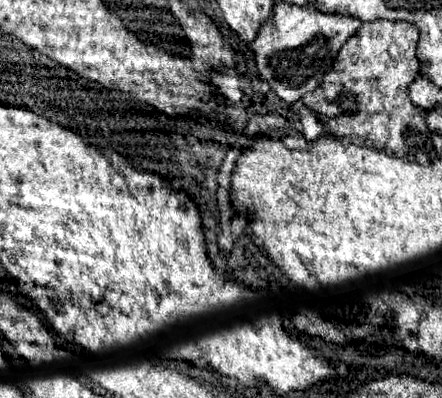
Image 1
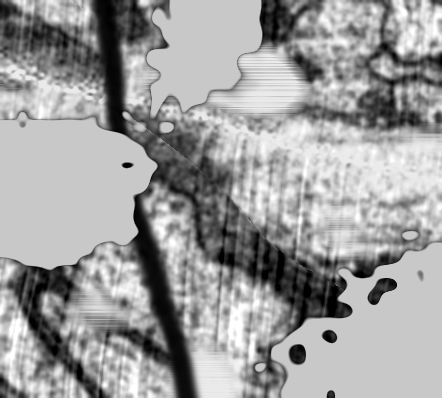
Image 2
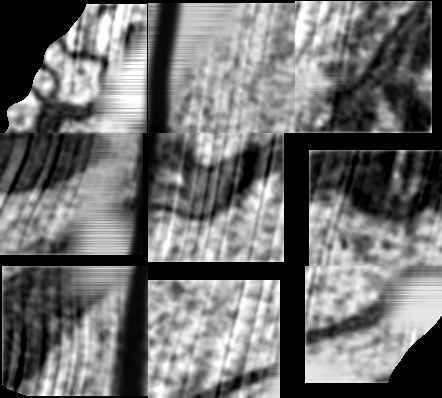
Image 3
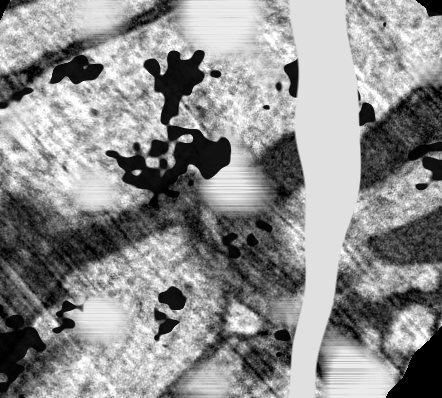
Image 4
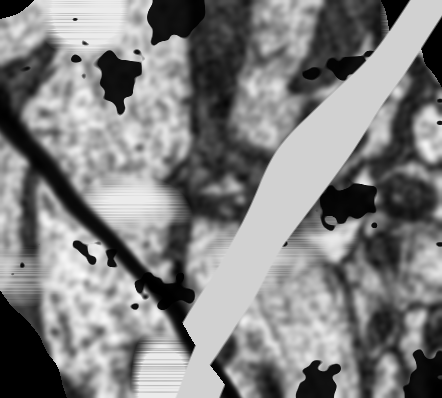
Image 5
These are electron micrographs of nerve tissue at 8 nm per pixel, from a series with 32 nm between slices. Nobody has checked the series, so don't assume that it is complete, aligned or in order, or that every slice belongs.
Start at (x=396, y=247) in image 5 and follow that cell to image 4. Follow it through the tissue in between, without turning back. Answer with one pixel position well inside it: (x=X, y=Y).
(x=252, y=382)

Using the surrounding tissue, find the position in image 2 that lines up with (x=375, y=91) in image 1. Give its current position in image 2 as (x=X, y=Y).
(x=334, y=64)

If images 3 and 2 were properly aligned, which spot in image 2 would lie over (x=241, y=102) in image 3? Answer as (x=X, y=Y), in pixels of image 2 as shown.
(x=308, y=188)

